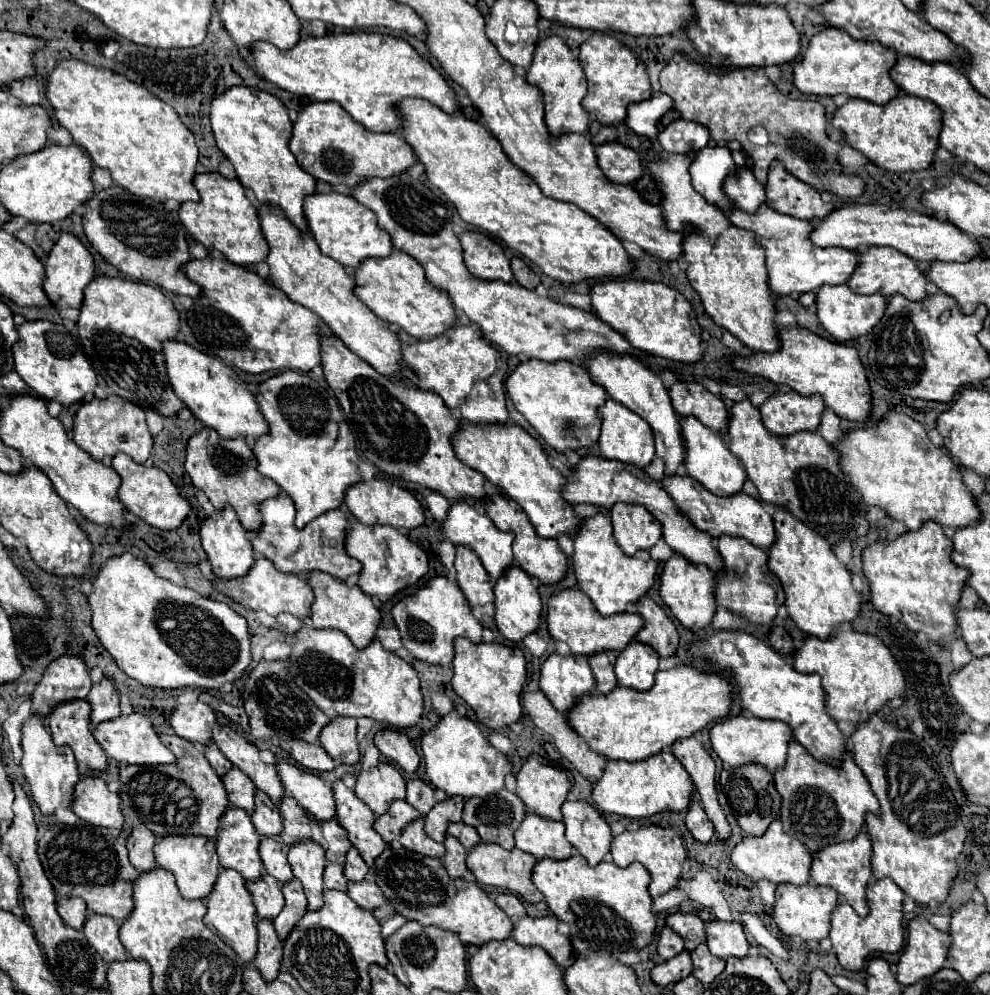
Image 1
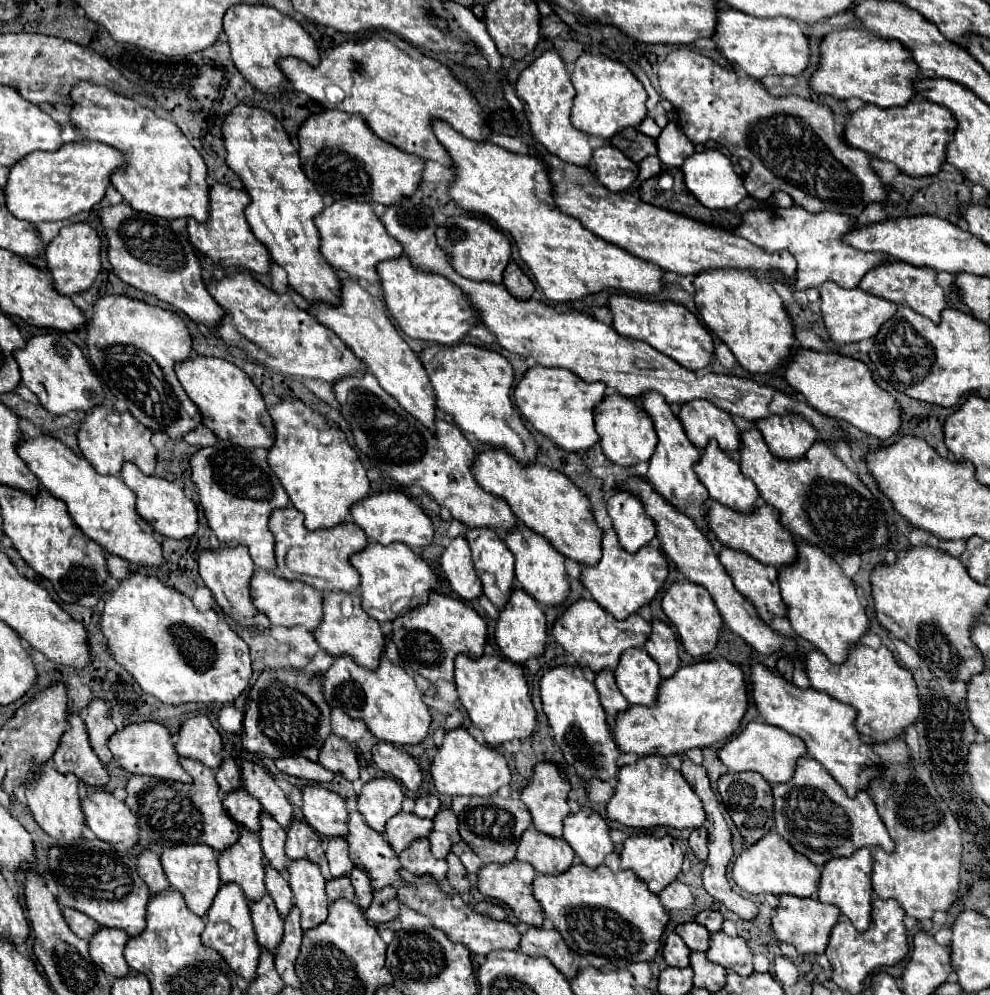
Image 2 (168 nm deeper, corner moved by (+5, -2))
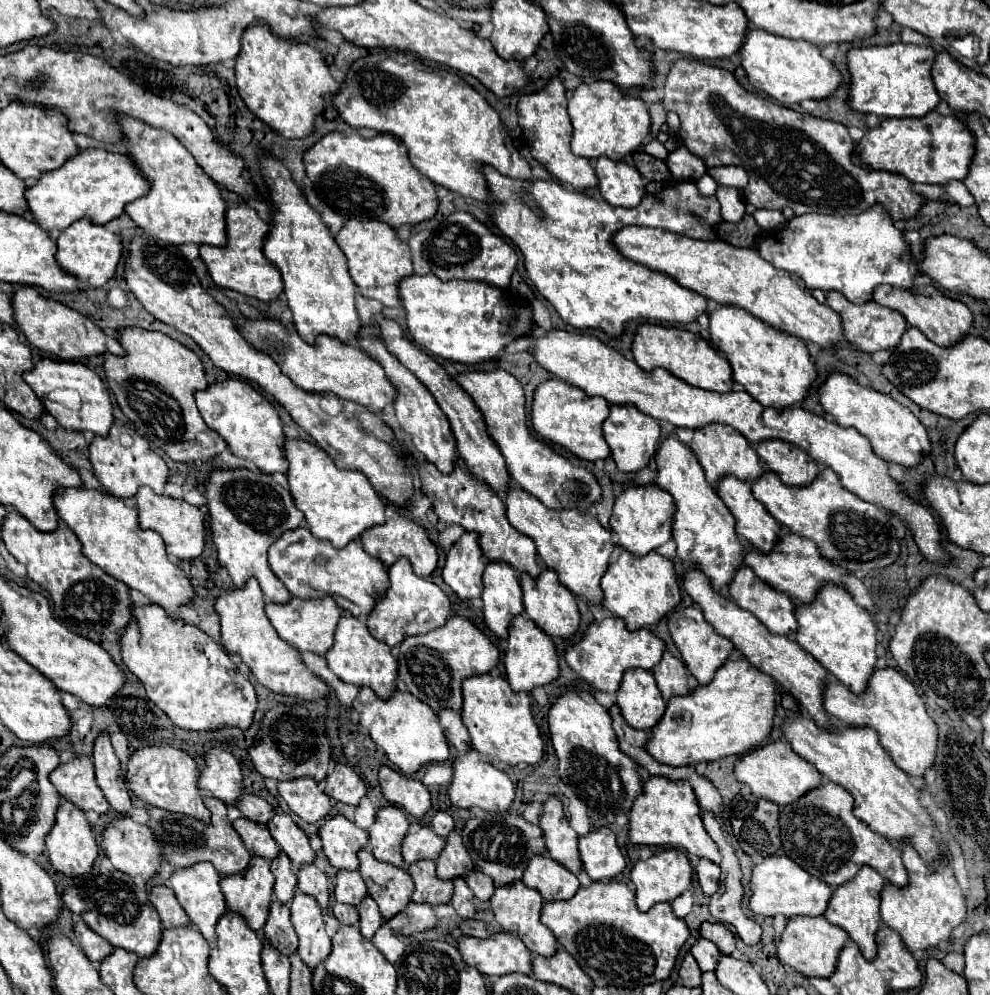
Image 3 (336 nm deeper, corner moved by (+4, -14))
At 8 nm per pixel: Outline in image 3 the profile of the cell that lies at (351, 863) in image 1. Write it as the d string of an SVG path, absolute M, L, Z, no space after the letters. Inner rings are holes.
M366 896L364 900L362 900L362 904L358 906L358 912L360 912L360 932L362 932L362 936L366 936L368 940L372 940L372 936L374 936L374 932L382 926L382 922L384 922L384 918L380 916L380 912L378 912L378 904L370 898L370 896Z

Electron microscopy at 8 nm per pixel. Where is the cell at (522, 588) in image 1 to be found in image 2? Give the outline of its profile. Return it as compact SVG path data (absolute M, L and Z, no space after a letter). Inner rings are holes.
M513 588L507 604L499 612L495 624L495 640L501 652L515 664L525 664L531 656L541 656L547 642L547 626L545 626L545 612L541 610L539 602L533 600L525 590Z

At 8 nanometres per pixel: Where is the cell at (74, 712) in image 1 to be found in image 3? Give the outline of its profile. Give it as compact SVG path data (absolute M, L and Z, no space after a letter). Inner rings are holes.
M86 756L60 764L50 774L50 782L64 800L72 802L82 812L94 810L96 814L106 814L110 810L106 798L102 796L102 790L98 790L94 764Z

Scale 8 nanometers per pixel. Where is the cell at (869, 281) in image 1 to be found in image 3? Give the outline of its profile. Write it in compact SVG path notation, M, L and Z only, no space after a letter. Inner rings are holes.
M878 286L874 290L874 302L898 310L906 322L914 328L918 328L928 340L936 342L938 346L954 346L956 342L960 342L968 330L974 324L972 312L958 300L950 300L946 298L940 290L936 290L934 286L918 286L914 290L906 290L906 288L896 288L896 286Z

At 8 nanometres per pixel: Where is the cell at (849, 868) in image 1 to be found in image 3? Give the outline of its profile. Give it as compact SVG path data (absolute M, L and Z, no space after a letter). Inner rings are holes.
M864 866L854 882L848 882L846 886L838 886L832 894L832 900L828 904L828 910L824 918L832 922L834 926L840 926L842 930L848 932L848 936L858 944L860 952L864 954L866 960L876 958L876 932L882 926L880 918L880 892L884 890L886 882L878 872L874 872L870 866Z

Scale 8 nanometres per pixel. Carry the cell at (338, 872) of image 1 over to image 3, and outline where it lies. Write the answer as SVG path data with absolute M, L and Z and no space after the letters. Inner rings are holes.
M334 904L332 908L334 916L338 918L340 924L344 926L358 926L358 910L354 906L346 906L346 904Z

